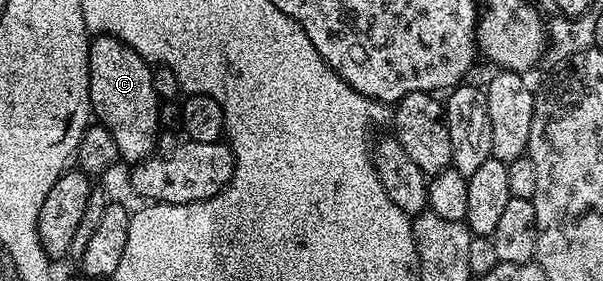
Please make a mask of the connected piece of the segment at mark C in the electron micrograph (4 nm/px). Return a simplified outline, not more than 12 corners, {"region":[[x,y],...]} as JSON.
{"region":[[111,33],[89,42],[89,107],[122,162],[154,156],[150,62]]}

